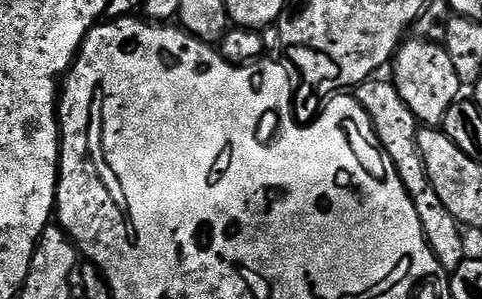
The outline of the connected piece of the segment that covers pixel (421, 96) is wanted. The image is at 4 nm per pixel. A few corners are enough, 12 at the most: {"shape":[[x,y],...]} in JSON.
{"shape":[[413,36],[390,77],[424,127],[462,97],[445,46]]}

